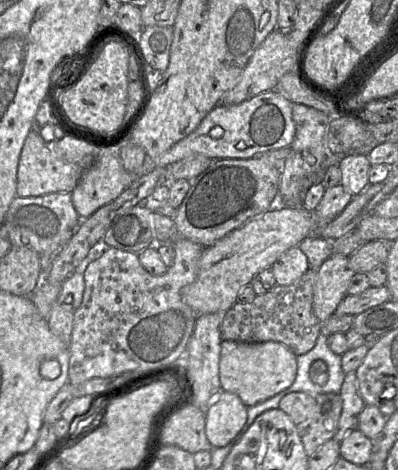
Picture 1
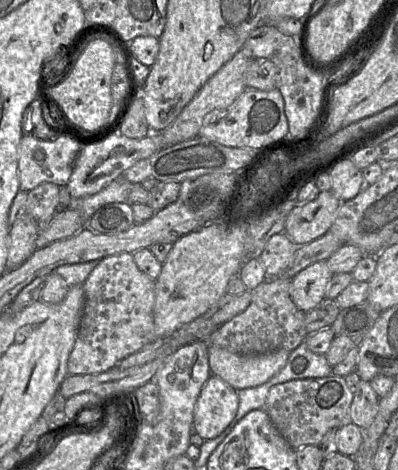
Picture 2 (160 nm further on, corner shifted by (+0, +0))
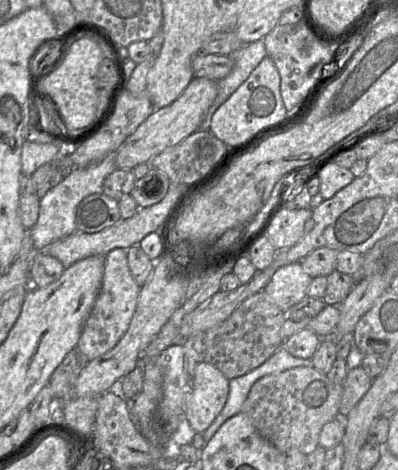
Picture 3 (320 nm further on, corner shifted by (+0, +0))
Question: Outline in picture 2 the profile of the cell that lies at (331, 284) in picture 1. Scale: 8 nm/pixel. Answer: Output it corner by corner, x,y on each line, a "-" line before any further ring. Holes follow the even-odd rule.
326,261
315,262
298,272
290,287
290,295
297,308
308,311
326,298
326,286
333,275

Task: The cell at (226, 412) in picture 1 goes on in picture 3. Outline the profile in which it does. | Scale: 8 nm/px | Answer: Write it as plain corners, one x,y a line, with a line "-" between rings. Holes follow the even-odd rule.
200,362
194,369
192,389
185,396
185,415
191,428
203,434
222,411
229,394
229,380
212,364

